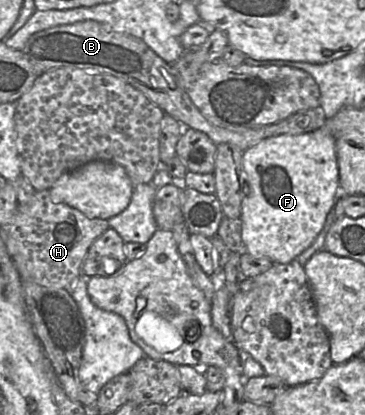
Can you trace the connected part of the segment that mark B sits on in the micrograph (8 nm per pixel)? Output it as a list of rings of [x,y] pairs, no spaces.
[[[85,20],[60,25],[33,34],[22,50],[38,75],[55,68],[75,68],[115,76],[141,91],[152,103],[181,122],[185,127],[199,130],[217,145],[234,144],[243,152],[259,141],[279,135],[298,135],[312,132],[325,125],[327,117],[321,107],[298,111],[274,124],[257,128],[232,130],[212,123],[193,103],[185,90],[179,72],[173,64],[157,55],[143,40],[111,29],[107,24]]]

